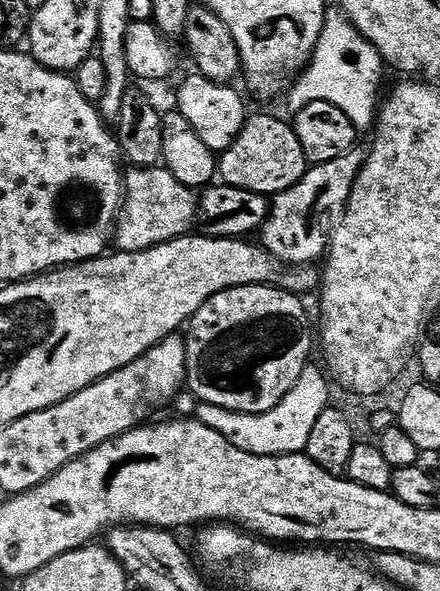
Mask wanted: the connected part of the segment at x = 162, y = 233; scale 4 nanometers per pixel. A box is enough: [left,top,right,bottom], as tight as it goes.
[117,168,200,254]

